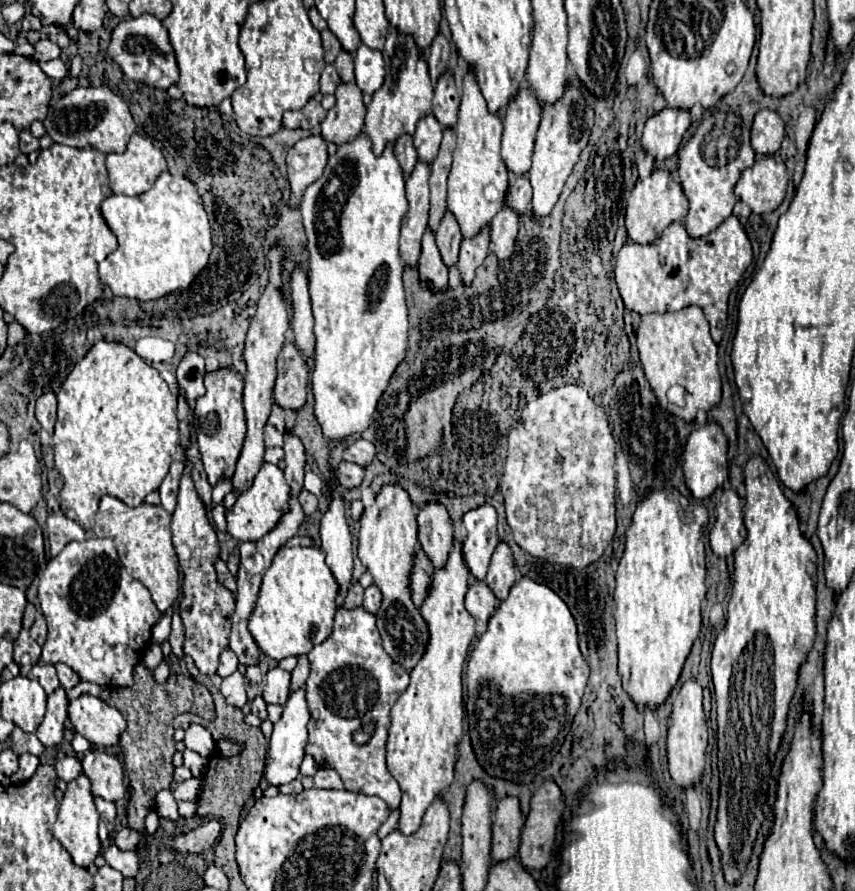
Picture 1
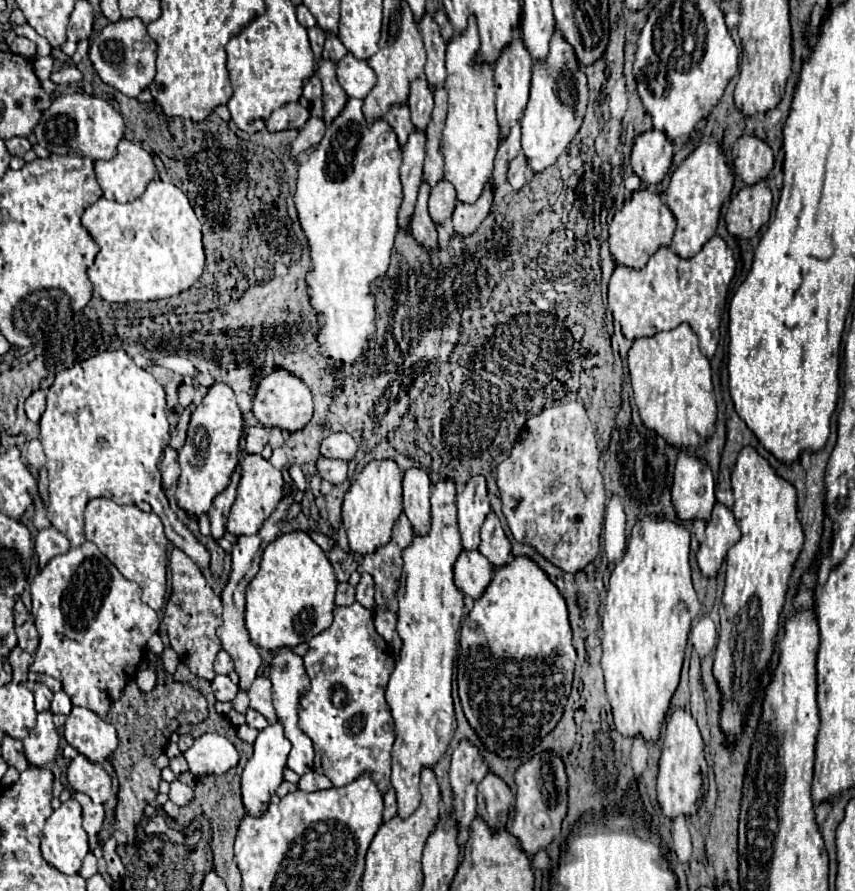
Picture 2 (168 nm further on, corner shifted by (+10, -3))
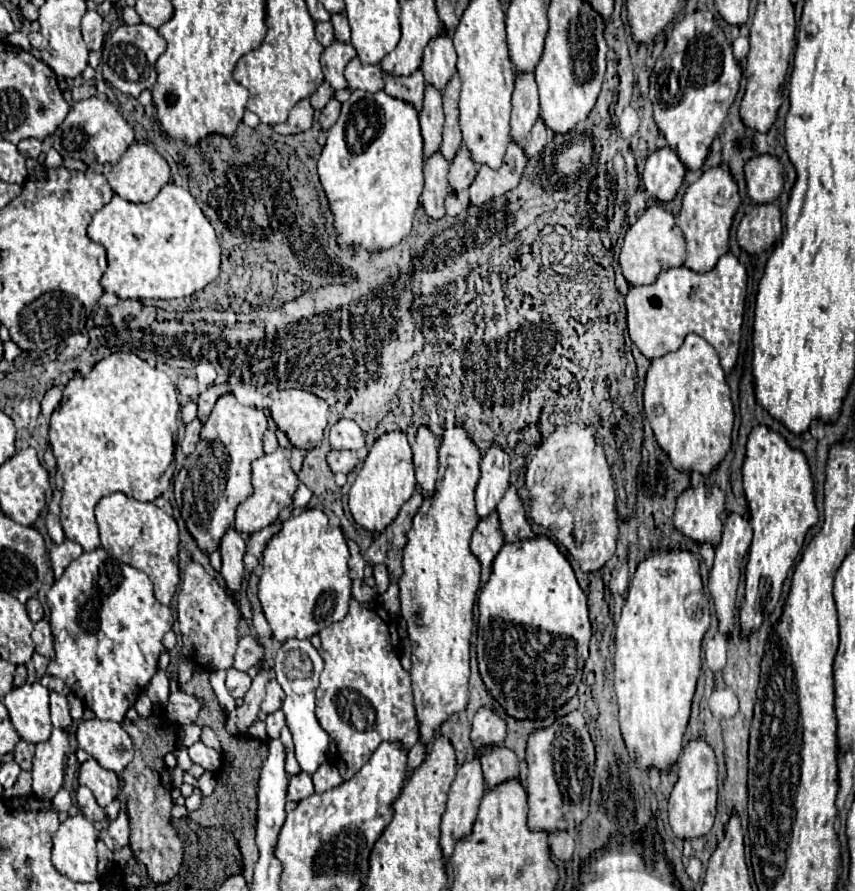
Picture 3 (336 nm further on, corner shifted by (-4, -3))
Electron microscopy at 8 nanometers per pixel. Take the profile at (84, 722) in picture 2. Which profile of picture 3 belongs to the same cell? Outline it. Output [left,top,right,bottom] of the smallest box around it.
[76,717,134,775]

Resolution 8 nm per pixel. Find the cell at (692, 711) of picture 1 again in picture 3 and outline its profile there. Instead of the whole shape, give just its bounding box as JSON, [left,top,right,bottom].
[668,739,718,839]

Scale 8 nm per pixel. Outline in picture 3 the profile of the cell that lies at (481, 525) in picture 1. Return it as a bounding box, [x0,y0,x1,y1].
[476,443,510,519]

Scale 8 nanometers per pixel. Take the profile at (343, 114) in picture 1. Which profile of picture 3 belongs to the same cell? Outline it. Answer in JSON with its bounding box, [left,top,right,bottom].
[322,41,356,89]

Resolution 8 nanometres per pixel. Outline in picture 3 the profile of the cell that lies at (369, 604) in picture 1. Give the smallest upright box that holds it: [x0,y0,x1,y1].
[374,565,390,593]

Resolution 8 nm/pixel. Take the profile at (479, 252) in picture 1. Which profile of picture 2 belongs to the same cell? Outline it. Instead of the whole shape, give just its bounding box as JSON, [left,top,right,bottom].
[452,183,494,235]

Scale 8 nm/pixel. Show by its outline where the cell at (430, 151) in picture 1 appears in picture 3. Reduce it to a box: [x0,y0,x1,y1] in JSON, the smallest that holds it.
[422,33,456,91]

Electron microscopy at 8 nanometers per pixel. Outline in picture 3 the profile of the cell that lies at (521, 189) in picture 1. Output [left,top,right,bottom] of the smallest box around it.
[522,119,548,159]

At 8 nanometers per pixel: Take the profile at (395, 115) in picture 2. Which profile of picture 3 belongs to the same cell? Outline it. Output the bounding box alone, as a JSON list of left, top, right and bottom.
[384,71,424,113]

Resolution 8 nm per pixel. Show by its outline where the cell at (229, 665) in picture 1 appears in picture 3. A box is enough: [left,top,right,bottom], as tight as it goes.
[234,635,264,671]

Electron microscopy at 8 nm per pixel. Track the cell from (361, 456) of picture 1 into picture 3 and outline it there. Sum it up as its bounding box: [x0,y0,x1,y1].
[330,419,364,451]

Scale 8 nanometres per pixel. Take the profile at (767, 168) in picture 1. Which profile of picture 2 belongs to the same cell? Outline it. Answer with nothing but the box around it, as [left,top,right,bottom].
[726,181,772,239]

